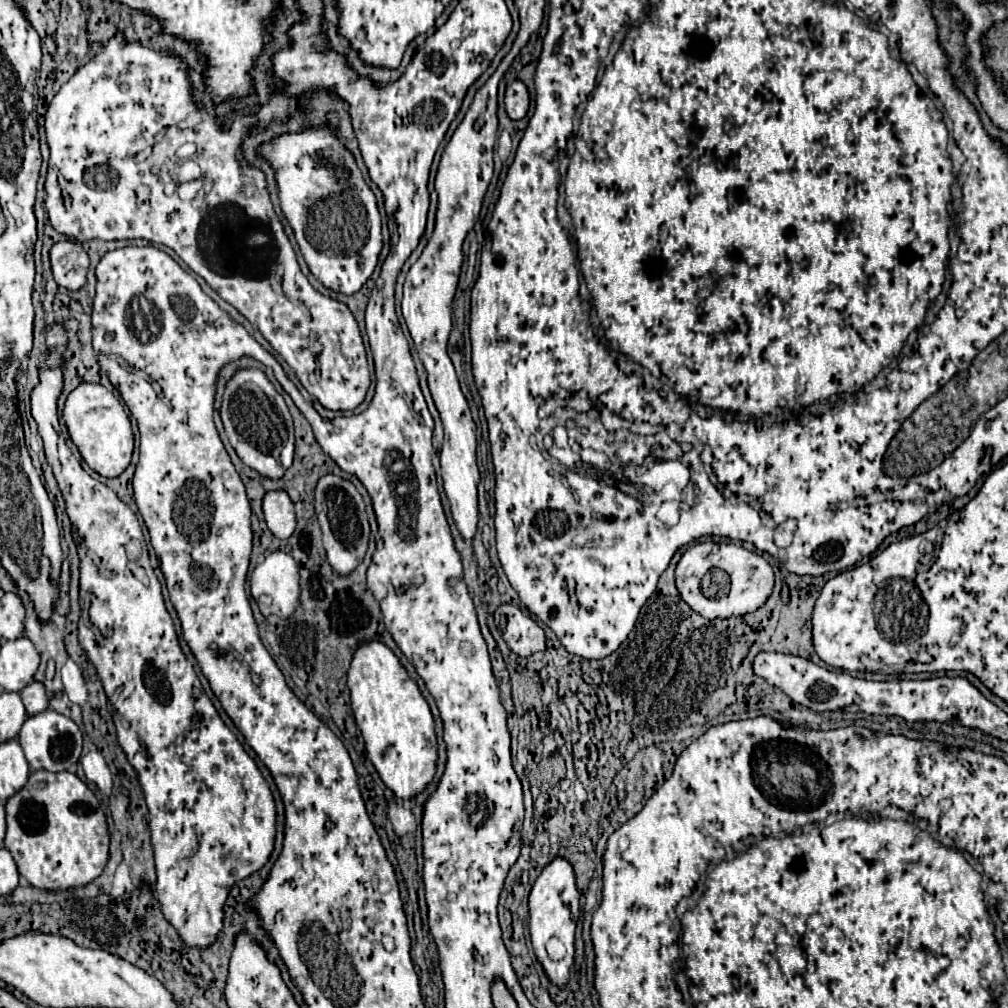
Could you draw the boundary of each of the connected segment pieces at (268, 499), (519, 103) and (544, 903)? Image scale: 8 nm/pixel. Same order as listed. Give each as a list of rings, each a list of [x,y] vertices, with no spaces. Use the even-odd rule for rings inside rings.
[[[278,490],[278,492],[268,492],[264,496],[264,518],[266,518],[266,526],[270,528],[270,532],[280,538],[286,540],[292,536],[294,528],[296,528],[296,514],[294,514],[294,504],[290,502],[288,494]]]
[[[514,80],[508,88],[506,88],[506,112],[512,120],[522,120],[528,112],[528,90],[524,86],[524,82]]]
[[[556,858],[554,862],[550,862],[542,874],[536,878],[534,886],[532,886],[532,892],[530,892],[528,899],[529,906],[529,920],[528,928],[530,931],[530,938],[532,938],[532,948],[534,948],[534,954],[538,958],[538,962],[542,964],[548,980],[558,986],[558,988],[564,988],[570,980],[570,966],[574,962],[574,930],[576,930],[576,920],[580,916],[580,892],[576,890],[576,884],[574,884],[574,870],[572,866],[562,860],[562,858]],[[552,936],[558,936],[562,940],[562,944],[566,946],[566,956],[564,960],[560,962],[552,962],[544,950],[546,942],[552,938]]]

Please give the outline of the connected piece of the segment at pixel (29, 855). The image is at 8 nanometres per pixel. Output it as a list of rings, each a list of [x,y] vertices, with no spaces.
[[[46,770],[32,772],[28,784],[6,802],[6,826],[8,828],[4,846],[10,850],[20,876],[24,876],[28,884],[38,890],[58,892],[58,890],[82,888],[94,882],[104,872],[110,846],[106,816],[92,790],[88,790],[88,786],[72,772],[58,772],[58,774]]]

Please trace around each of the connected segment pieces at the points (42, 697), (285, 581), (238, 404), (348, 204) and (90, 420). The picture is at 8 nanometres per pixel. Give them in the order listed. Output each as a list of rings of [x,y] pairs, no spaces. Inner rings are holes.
[[[40,682],[28,684],[20,692],[20,698],[24,702],[24,708],[26,708],[26,714],[28,716],[36,716],[38,712],[44,712],[48,708],[48,696],[46,696],[44,684],[40,684]]]
[[[272,552],[266,556],[264,562],[260,562],[250,578],[250,594],[258,602],[258,608],[264,616],[276,616],[280,620],[286,620],[294,616],[298,608],[298,596],[300,596],[300,576],[298,576],[298,564],[294,558],[286,552]]]
[[[248,368],[238,372],[224,390],[220,410],[226,434],[240,460],[260,476],[278,480],[294,458],[294,426],[284,398],[274,390],[264,372]]]
[[[328,128],[286,134],[260,146],[260,156],[276,170],[282,212],[288,218],[300,252],[326,288],[352,296],[372,276],[382,250],[380,212],[352,154]]]
[[[86,382],[80,384],[76,390],[72,390],[64,408],[64,422],[84,462],[100,476],[116,478],[128,468],[132,458],[132,446],[134,446],[130,418],[126,416],[118,398],[112,392],[108,392],[102,384]]]

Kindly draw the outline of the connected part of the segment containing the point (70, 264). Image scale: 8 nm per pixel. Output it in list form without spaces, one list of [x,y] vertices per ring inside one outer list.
[[[64,240],[54,244],[50,250],[50,260],[52,260],[54,280],[60,286],[64,286],[66,290],[84,288],[90,260],[78,242]]]

